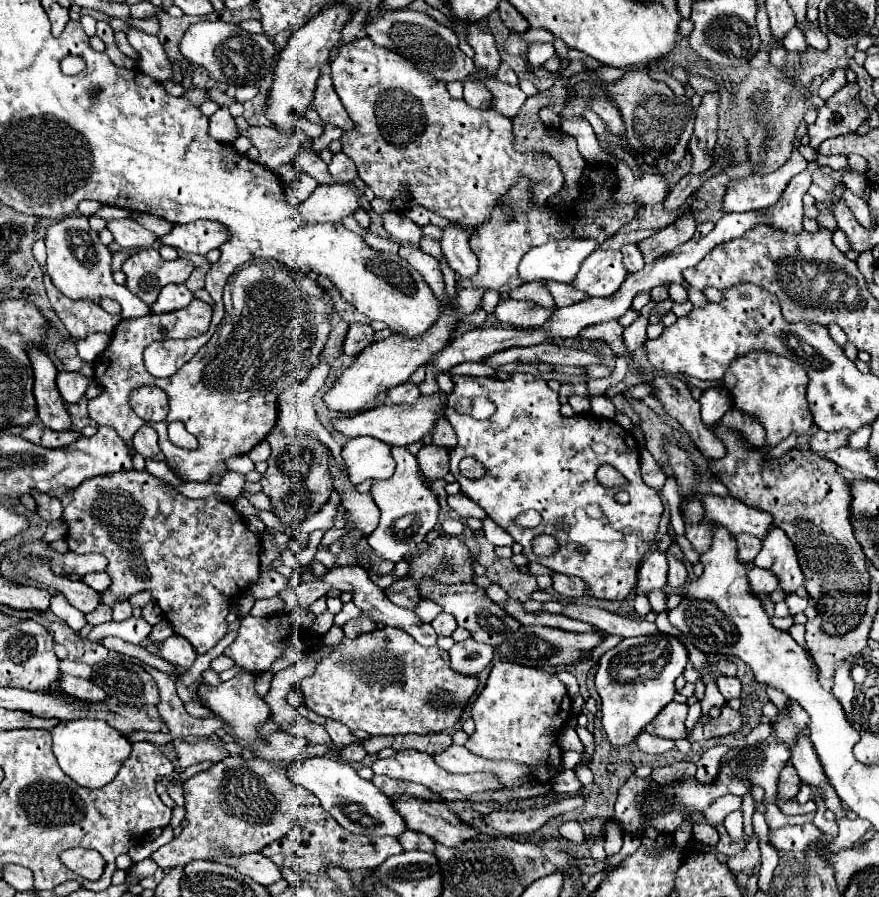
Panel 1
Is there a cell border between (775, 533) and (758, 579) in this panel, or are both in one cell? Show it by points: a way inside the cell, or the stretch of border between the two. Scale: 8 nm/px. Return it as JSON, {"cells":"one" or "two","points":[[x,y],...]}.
{"cells":"two","points":[[754,566],[772,572],[772,574],[777,578],[779,589]]}

